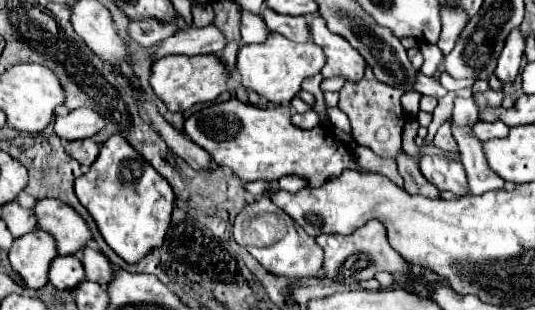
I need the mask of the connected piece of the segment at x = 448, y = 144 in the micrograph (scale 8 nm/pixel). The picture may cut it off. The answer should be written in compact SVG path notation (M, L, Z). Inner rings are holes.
M447 122L441 124L441 128L439 128L439 136L435 136L433 144L435 144L437 148L445 150L445 152L457 152L457 150L459 150L459 148L457 148L457 142L455 142L455 138L453 138L451 128L449 128Z

